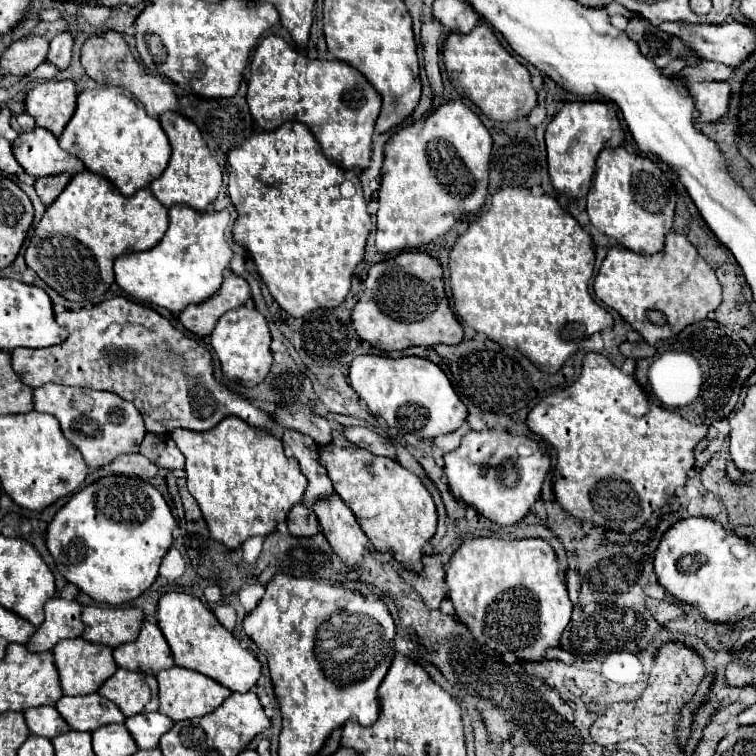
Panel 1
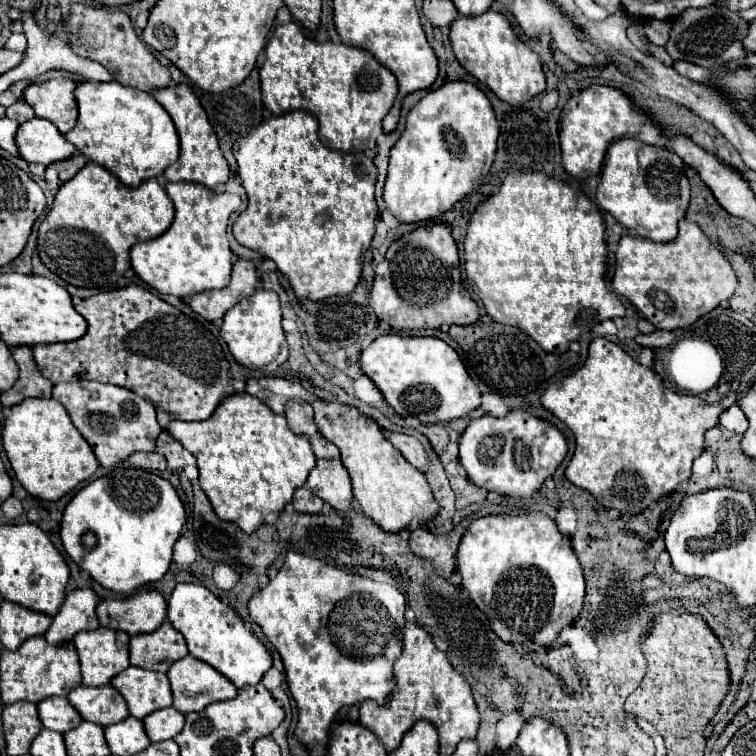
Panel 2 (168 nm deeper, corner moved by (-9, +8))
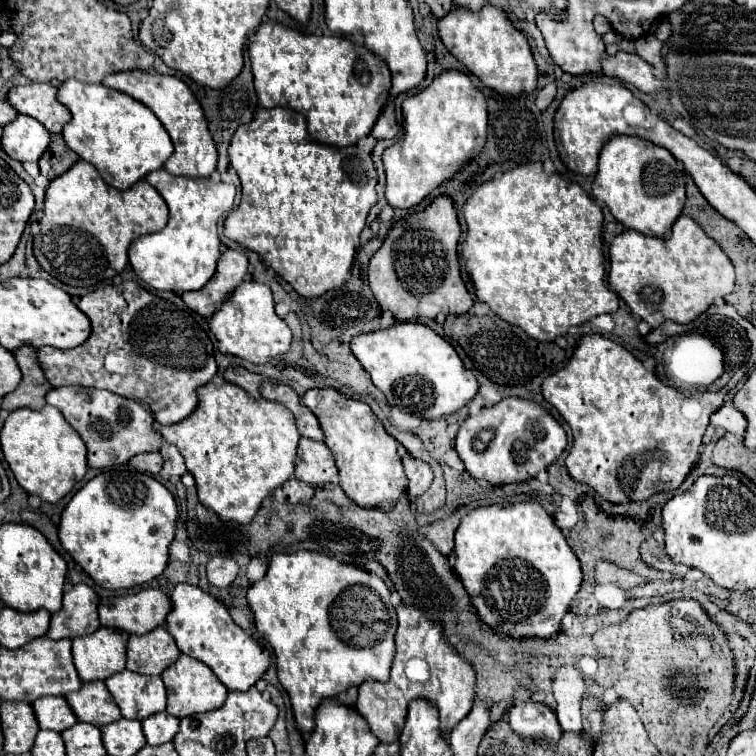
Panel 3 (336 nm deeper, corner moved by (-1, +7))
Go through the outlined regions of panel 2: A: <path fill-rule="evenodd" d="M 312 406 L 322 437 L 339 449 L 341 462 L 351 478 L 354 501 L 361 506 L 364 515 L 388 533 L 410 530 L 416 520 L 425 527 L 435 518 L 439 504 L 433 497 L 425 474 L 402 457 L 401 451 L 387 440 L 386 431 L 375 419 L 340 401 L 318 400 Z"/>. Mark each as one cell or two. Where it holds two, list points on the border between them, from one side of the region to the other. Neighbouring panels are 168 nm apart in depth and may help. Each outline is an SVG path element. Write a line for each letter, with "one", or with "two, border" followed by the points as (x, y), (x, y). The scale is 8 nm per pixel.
A: one

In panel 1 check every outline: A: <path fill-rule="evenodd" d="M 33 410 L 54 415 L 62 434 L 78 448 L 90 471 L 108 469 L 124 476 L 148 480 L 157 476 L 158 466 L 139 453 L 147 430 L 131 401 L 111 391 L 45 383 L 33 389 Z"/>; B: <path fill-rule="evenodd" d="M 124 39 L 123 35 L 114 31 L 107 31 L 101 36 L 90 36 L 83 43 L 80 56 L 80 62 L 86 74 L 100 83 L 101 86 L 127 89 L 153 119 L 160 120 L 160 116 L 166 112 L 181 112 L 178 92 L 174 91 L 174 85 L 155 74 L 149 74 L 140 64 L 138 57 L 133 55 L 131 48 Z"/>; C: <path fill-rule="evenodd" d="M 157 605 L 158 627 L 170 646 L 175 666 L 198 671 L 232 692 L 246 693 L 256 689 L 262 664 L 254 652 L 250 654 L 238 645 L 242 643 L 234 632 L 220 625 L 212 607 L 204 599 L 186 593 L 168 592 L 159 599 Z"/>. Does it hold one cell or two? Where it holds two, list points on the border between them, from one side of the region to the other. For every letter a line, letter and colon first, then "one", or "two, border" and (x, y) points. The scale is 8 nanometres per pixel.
A: two, border (138, 452), (118, 455), (107, 467)
B: one
C: one

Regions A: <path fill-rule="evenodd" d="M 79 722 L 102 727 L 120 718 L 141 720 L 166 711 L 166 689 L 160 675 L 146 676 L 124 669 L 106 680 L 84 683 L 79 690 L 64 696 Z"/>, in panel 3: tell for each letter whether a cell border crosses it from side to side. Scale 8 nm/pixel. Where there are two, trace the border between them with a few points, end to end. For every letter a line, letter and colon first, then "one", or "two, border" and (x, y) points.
A: two, border (104, 681), (103, 683), (114, 699), (122, 717)

